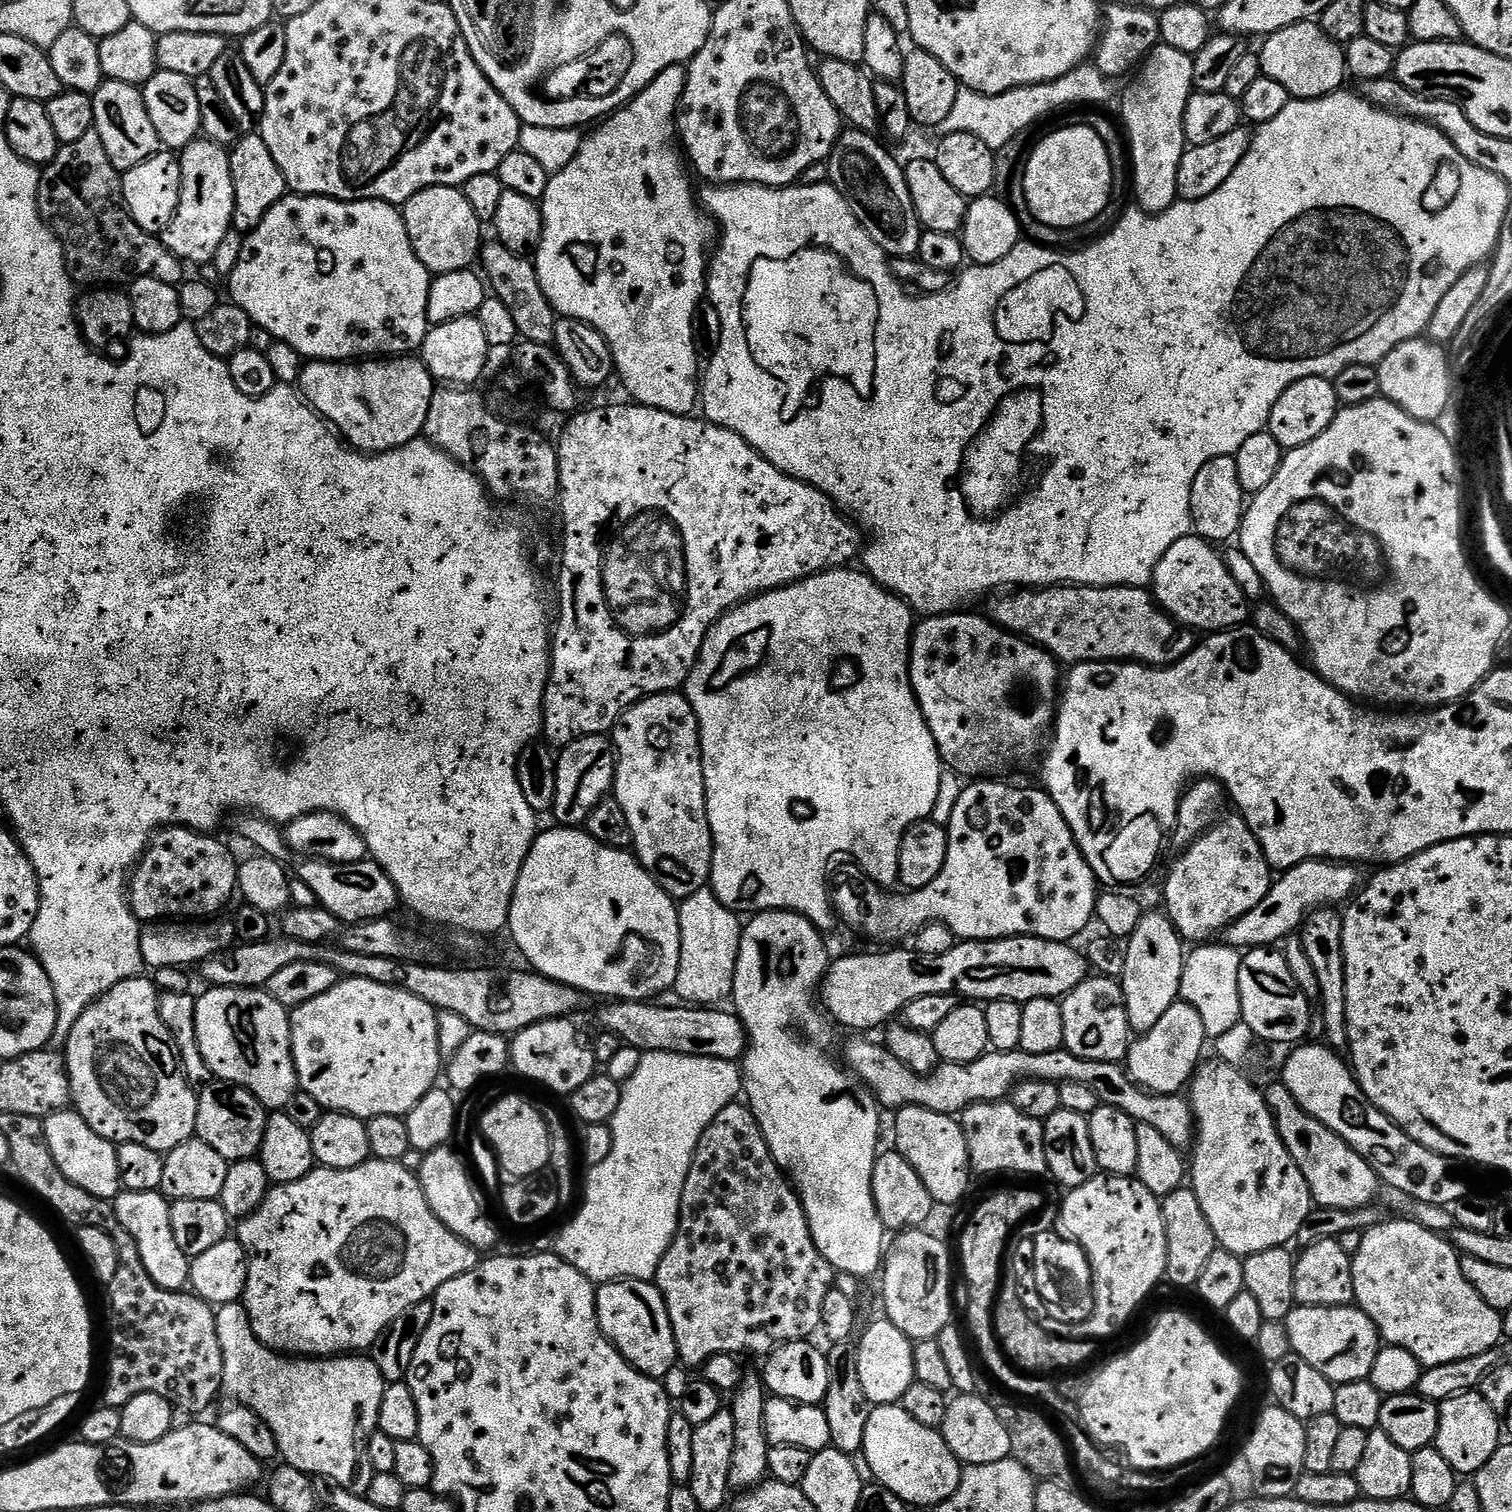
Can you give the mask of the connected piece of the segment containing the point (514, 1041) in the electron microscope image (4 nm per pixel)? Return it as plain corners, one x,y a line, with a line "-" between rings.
571,1019
543,1020
526,1030
515,1033
510,1042
510,1064
520,1076
542,1084
554,1092
570,1094
583,1086
591,1076
597,1075
596,1053
580,1041

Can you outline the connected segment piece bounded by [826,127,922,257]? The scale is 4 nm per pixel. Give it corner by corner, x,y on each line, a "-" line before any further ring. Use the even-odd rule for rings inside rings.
853,127
841,131
826,161
828,179
842,194
842,198
846,198
860,227
870,234
870,238
874,238
885,254
889,257
915,257
922,229
906,186
904,169
901,161
896,161
876,138
871,132
859,132

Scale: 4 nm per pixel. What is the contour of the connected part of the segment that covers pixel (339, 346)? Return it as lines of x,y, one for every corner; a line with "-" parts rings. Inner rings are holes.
295,194
285,195
284,199
279,200
272,209
266,214
266,218
262,218
262,222
258,222
258,226
254,231
244,236
244,245
242,246
242,255
238,257
238,266
234,266
231,276
227,277
228,292
231,303
239,306
248,317
252,319
253,325
268,330
272,335
273,341
289,344
294,346
294,350
298,350
298,354
307,358
309,361
341,361
352,362
357,358
395,358
405,354
415,353
424,344
424,339
430,327
428,323
428,315
426,314
426,302
430,298
430,286
433,277
430,275
426,266
422,266
422,262
414,254
414,246
410,242
410,234
406,234
406,226
404,225
404,217
401,209
395,204
387,204
381,200
330,200
327,196
297,196

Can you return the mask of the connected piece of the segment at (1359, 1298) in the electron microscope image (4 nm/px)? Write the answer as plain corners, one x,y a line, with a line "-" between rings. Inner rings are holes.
1413,1218
1390,1219
1367,1229
1362,1246
1352,1257
1355,1303
1374,1322
1381,1341
1410,1350
1424,1368
1458,1362
1458,1358
1474,1358
1474,1354
1482,1354
1501,1343
1504,1336
1501,1313
1482,1302
1478,1290
1466,1282
1460,1265
1461,1253
1441,1233
1432,1232

